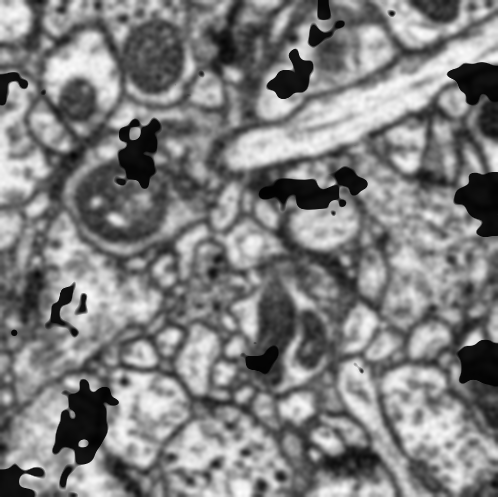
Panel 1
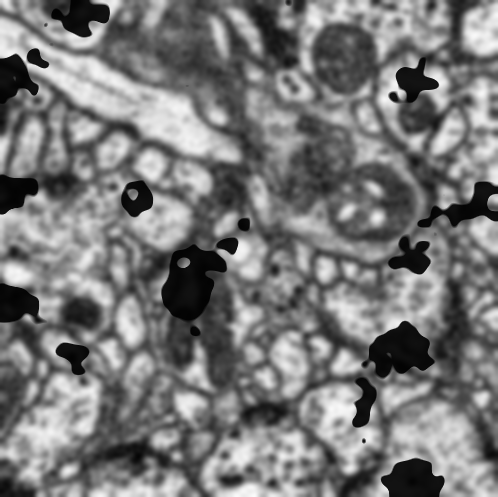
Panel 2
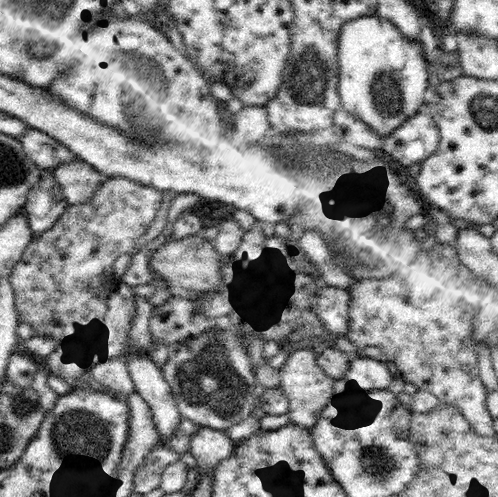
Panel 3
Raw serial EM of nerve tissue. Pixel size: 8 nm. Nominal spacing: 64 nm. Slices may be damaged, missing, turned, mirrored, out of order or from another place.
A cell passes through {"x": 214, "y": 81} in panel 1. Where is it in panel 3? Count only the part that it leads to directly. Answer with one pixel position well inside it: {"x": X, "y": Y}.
{"x": 250, "y": 124}

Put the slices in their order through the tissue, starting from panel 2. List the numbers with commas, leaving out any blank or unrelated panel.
2, 1, 3

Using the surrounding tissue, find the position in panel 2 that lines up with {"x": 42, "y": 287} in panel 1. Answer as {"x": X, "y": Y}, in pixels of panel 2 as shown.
{"x": 448, "y": 294}

